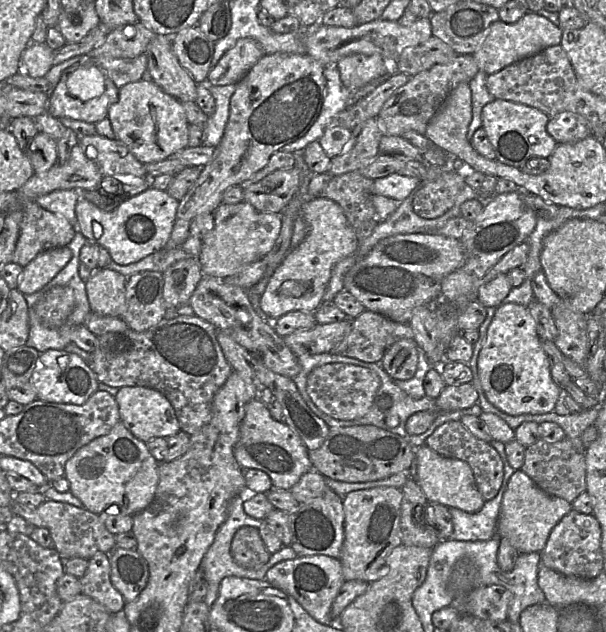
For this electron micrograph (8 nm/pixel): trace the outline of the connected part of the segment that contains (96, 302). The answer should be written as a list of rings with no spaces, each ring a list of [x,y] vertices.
[[[97,267],[96,269],[91,270],[93,270],[91,276],[85,281],[91,312],[101,315],[123,317],[127,309],[125,296],[126,277],[109,268]]]

